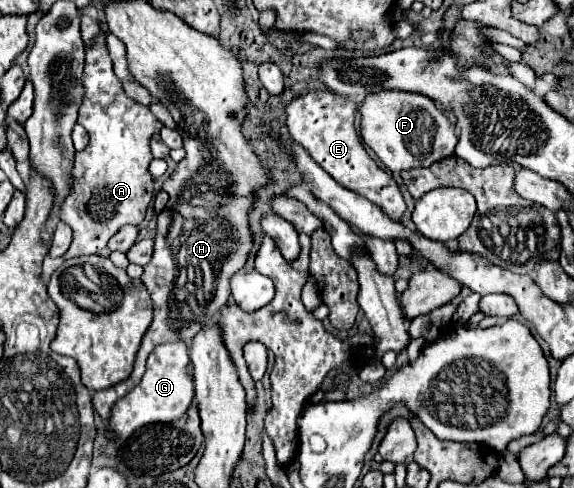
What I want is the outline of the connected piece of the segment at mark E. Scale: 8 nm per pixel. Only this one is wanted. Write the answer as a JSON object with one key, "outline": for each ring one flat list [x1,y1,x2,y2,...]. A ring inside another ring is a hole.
{"outline":[[310,91,302,97,296,97,286,107,286,113,286,125,292,139,300,143,326,173,330,173,342,187,348,187,354,193,366,197,370,203,380,205,382,213,386,213,392,221,400,221,406,211,404,197,396,181,376,165,376,161,362,145,362,139,354,127,356,103,330,91]]}

